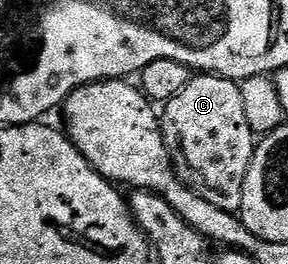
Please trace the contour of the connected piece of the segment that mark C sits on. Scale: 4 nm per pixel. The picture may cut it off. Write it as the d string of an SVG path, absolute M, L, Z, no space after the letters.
M196 75L186 83L186 87L182 87L182 91L178 91L178 95L174 95L174 99L166 102L163 109L162 117L166 122L167 132L176 136L176 145L180 148L189 171L196 176L194 185L200 196L222 207L227 213L236 213L242 203L246 175L250 171L252 156L255 155L258 144L257 134L253 133L250 123L247 122L239 84L226 77Z

